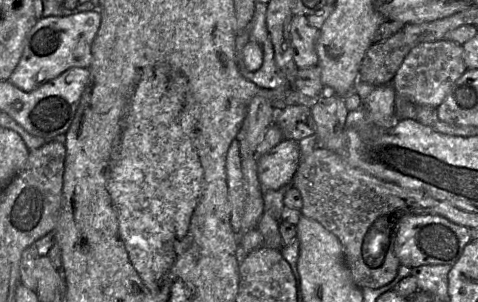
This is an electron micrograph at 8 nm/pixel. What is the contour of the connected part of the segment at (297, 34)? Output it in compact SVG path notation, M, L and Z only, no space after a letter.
M293 16L290 24L290 38L293 58L299 69L317 66L316 41L319 30L312 27L306 16Z

